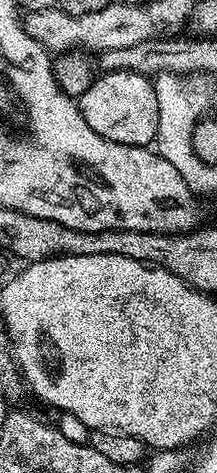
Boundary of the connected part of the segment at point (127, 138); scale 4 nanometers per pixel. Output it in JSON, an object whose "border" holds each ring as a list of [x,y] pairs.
{"border":[[[128,70],[101,73],[78,99],[78,105],[82,116],[86,116],[86,124],[90,124],[90,128],[94,128],[98,136],[106,136],[106,140],[147,147],[151,147],[156,141],[158,99],[151,77],[131,74]]]}

